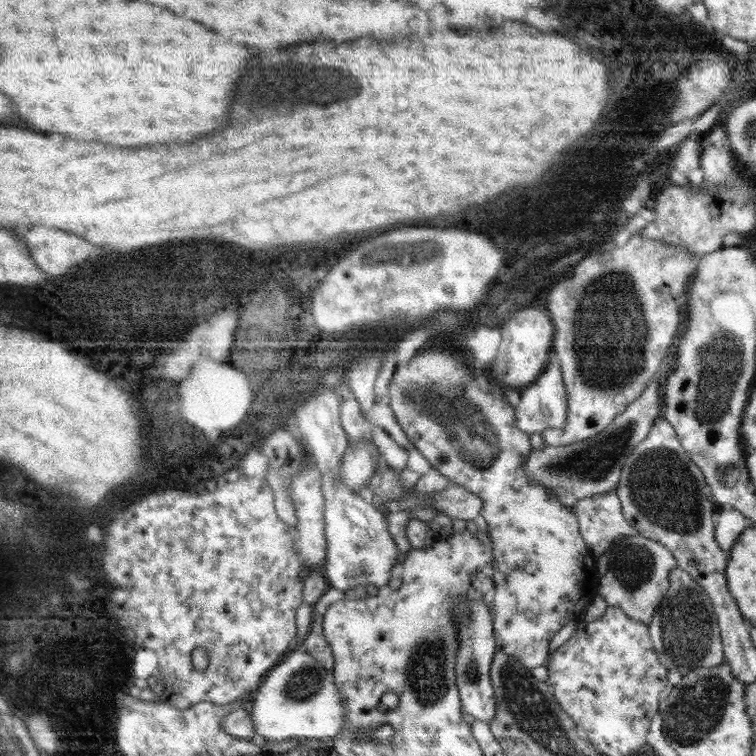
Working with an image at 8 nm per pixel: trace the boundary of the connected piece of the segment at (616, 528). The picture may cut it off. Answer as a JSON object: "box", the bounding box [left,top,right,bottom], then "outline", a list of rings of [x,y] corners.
{"box":[574,491,641,558],"outline":[[[614,491],[578,500],[574,514],[581,538],[596,558],[609,554],[614,544],[624,537],[641,535],[624,518],[621,502]]]}

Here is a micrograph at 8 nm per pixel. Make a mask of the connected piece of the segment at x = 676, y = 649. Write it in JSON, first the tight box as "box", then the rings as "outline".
{"box":[648,567,724,677],"outline":[[[678,567],[672,568],[668,577],[670,588],[656,606],[648,628],[660,663],[668,671],[678,670],[688,677],[696,668],[713,668],[724,661],[723,644],[714,607],[704,588]]]}

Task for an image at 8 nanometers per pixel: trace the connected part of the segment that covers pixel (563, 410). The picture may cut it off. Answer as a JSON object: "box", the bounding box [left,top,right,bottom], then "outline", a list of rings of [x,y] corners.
{"box":[515,358,567,436],"outline":[[[553,358],[542,374],[520,391],[520,404],[515,408],[517,428],[529,436],[546,429],[561,428],[567,421],[567,391],[559,364]]]}

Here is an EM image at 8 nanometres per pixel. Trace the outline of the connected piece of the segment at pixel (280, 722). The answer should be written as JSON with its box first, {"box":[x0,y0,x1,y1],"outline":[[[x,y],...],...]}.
{"box":[248,649,346,744],"outline":[[[302,649],[299,651],[292,650],[288,655],[284,655],[282,659],[267,672],[259,688],[253,691],[250,696],[248,709],[250,710],[252,720],[254,720],[254,732],[262,736],[264,740],[272,742],[272,744],[274,744],[274,742],[284,742],[284,740],[290,738],[310,738],[310,740],[312,740],[312,738],[317,738],[318,740],[334,738],[340,733],[340,729],[345,726],[345,721],[342,720],[342,717],[344,717],[344,711],[346,710],[344,710],[343,701],[341,700],[340,694],[338,694],[338,688],[336,688],[336,684],[334,684],[333,676],[312,655],[309,655]]]}

